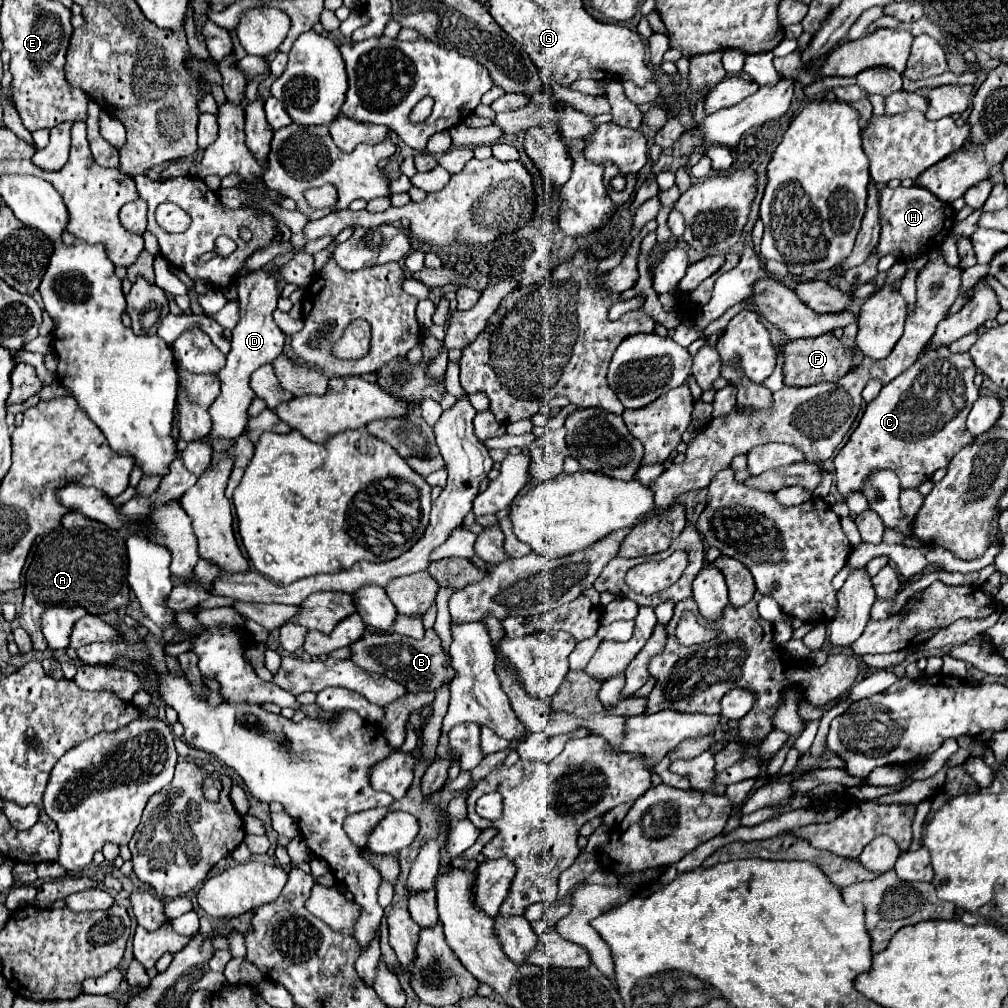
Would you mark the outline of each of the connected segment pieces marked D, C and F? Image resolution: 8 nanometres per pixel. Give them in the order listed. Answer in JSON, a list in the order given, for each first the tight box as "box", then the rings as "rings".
[{"box":[202,270,284,448],"rings":[[[256,270],[244,278],[238,280],[238,298],[240,298],[240,322],[232,330],[232,348],[226,356],[226,366],[218,372],[220,378],[220,394],[210,406],[208,414],[212,418],[212,430],[206,438],[202,438],[202,444],[212,448],[214,438],[224,440],[236,440],[248,424],[248,408],[254,400],[254,392],[250,388],[250,376],[256,368],[264,364],[272,364],[276,356],[282,354],[284,346],[284,334],[280,328],[276,328],[272,320],[272,312],[276,310],[276,300],[280,296],[280,290],[276,286],[278,278],[270,272]]]},{"box":[834,348,980,496],"rings":[[[938,348],[932,352],[924,352],[906,372],[888,382],[878,394],[878,398],[868,404],[858,428],[834,456],[836,486],[840,494],[846,496],[852,490],[860,490],[864,476],[868,476],[868,472],[876,468],[894,470],[902,480],[902,488],[916,488],[918,484],[930,480],[934,470],[946,468],[948,460],[952,460],[956,452],[960,452],[966,444],[974,440],[972,434],[966,430],[966,416],[976,398],[980,396],[978,386],[974,384],[974,374],[976,368],[972,364],[970,354],[952,356],[948,348]]]},{"box":[784,334,852,386],"rings":[[[832,334],[816,336],[816,338],[800,338],[792,340],[784,348],[784,384],[788,386],[808,386],[816,384],[820,380],[838,380],[850,370],[852,364],[852,352]]]}]

